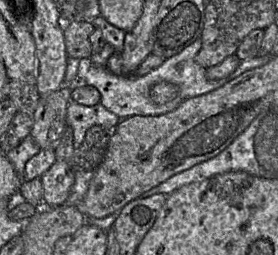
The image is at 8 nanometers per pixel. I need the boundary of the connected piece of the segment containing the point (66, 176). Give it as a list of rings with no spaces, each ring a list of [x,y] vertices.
[[[56,160],[40,177],[43,185],[41,207],[59,207],[65,205],[74,184],[74,172],[64,160]]]

